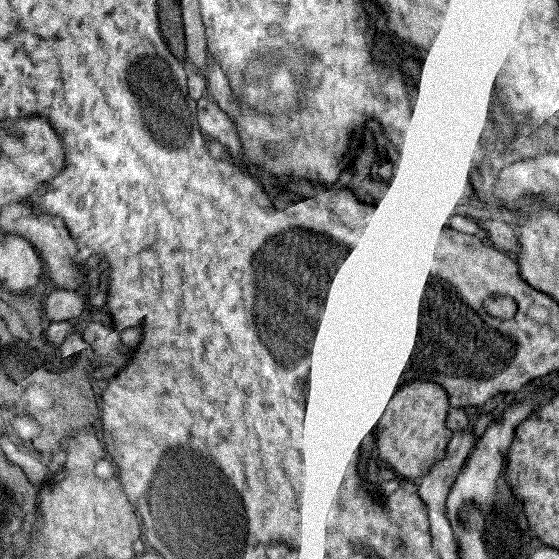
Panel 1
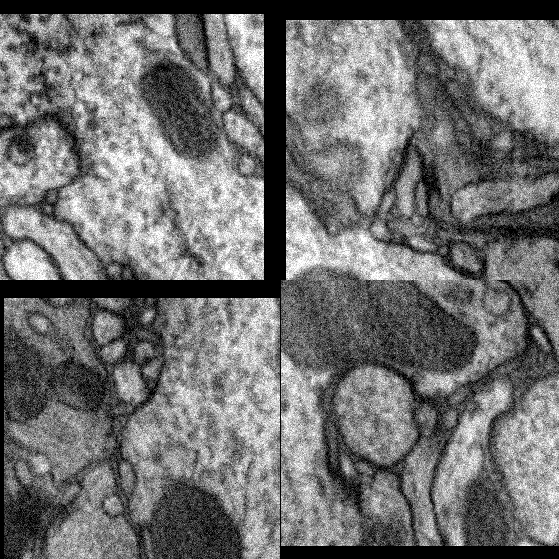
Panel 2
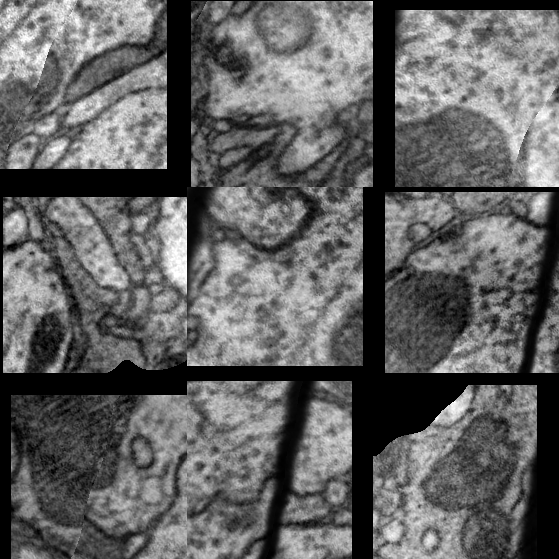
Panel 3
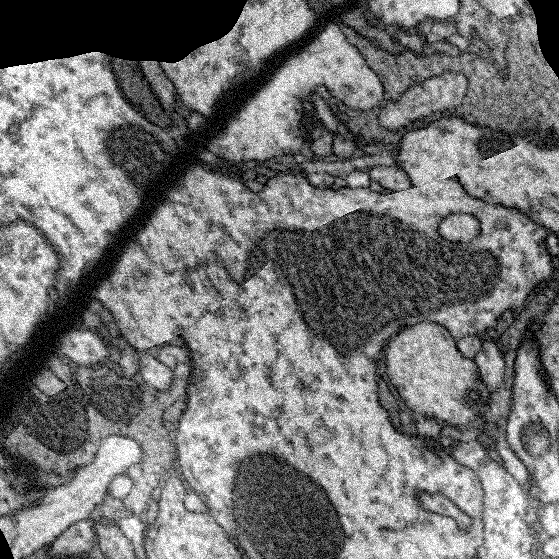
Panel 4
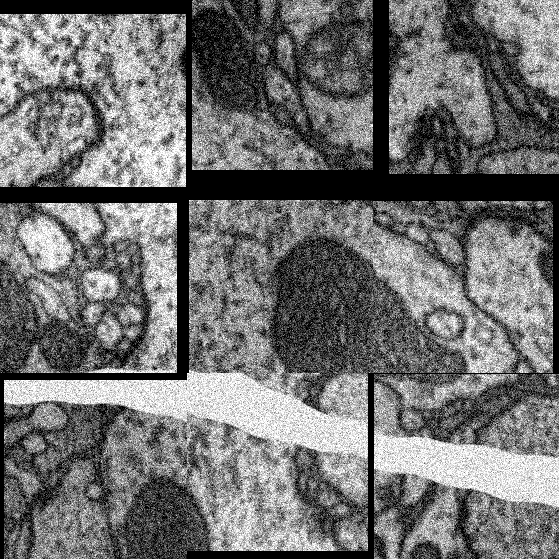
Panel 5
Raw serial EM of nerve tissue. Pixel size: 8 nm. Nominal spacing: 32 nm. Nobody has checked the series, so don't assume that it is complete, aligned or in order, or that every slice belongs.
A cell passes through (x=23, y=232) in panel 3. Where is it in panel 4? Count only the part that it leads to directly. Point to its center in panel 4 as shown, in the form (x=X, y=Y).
(x=394, y=179)

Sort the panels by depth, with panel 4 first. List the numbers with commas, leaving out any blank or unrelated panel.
4, 5, 1, 3, 2

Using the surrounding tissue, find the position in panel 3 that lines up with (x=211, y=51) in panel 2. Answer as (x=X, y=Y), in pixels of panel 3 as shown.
(x=87, y=97)

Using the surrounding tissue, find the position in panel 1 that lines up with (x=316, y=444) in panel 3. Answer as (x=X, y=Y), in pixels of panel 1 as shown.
(x=416, y=421)

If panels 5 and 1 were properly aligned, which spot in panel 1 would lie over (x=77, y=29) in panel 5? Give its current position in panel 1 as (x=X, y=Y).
(x=27, y=57)

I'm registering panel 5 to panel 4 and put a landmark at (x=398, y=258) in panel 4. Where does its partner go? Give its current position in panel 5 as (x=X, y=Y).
(x=376, y=328)

